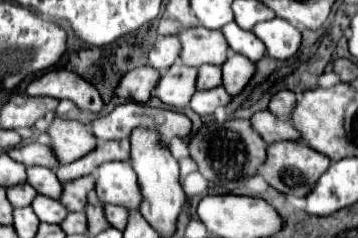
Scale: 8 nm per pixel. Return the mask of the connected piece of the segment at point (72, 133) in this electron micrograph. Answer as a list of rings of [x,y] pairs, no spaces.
[[[55,117],[47,133],[53,139],[51,147],[59,163],[73,163],[81,159],[83,155],[91,153],[97,145],[97,139],[93,137],[93,133],[83,123],[73,121],[73,119]]]

